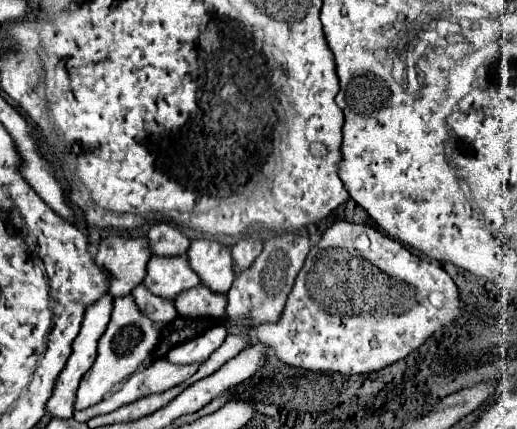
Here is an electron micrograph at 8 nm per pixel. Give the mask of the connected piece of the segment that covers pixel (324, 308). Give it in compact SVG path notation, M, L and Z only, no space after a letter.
M339 220L323 234L321 242L311 248L311 252L305 260L305 266L301 268L301 272L293 284L293 290L287 298L287 304L285 304L281 318L277 322L265 322L265 324L257 326L255 336L259 342L265 342L267 346L271 346L275 350L277 358L281 358L283 362L287 362L291 366L301 366L307 370L331 370L331 372L341 372L341 374L367 374L367 372L377 372L377 370L381 370L381 368L385 368L397 360L403 360L407 354L417 350L435 330L439 330L443 324L455 320L459 314L461 314L461 302L459 302L457 286L453 284L451 276L439 264L427 262L427 260L411 254L401 242L381 234L373 226Z

